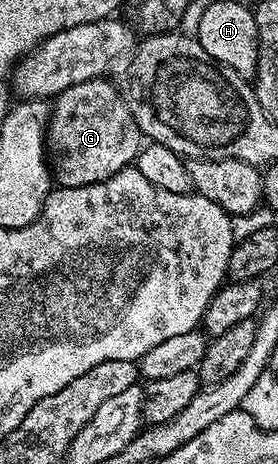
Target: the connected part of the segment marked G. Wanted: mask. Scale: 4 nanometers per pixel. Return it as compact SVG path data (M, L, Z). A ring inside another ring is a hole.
M100 77L84 80L84 84L72 84L72 88L64 88L64 92L53 99L50 120L46 123L46 152L53 181L59 187L80 188L108 180L116 176L116 172L127 169L143 148L144 135L122 99L121 89L106 81L110 80Z

